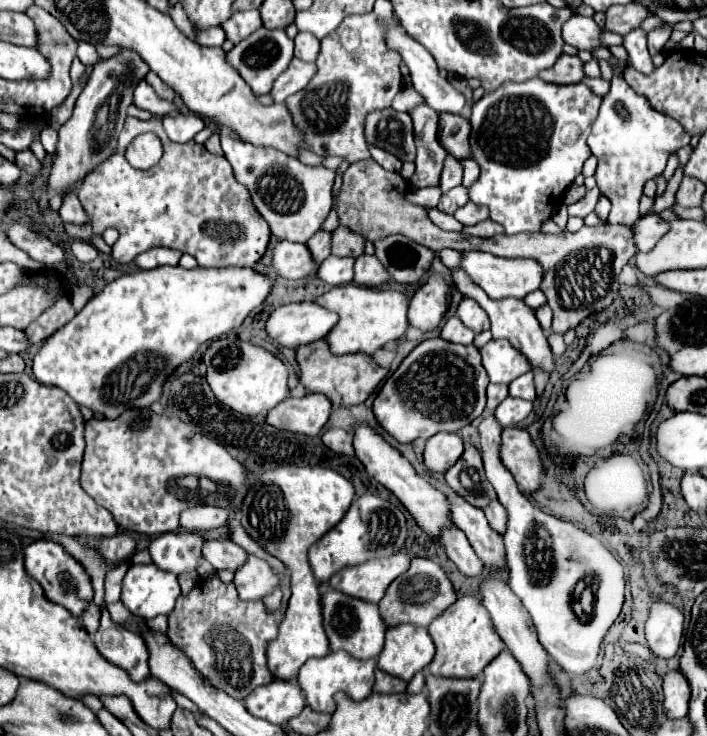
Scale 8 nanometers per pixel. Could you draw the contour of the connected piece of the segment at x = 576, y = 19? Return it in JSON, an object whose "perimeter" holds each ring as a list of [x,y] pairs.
{"perimeter":[[[572,15],[562,27],[562,39],[576,49],[594,49],[600,45],[600,27],[590,17]]]}

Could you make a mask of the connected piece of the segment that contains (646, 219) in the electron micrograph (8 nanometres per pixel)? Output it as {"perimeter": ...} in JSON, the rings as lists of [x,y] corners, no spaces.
{"perimeter":[[[644,215],[632,227],[634,245],[638,253],[652,251],[652,247],[660,241],[660,237],[668,231],[668,221],[662,221],[658,215]]]}

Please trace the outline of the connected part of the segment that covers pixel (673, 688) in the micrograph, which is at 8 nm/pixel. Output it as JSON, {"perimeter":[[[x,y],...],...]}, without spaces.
{"perimeter":[[[678,671],[664,675],[664,715],[668,719],[688,715],[688,683]]]}

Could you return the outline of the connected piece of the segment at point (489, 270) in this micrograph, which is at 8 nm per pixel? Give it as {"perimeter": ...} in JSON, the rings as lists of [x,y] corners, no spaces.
{"perimeter":[[[464,251],[460,257],[460,269],[468,273],[468,277],[482,287],[492,299],[524,299],[528,293],[536,291],[542,281],[542,267],[536,261],[524,261],[524,259],[502,259],[494,257],[490,253],[480,251]]]}

